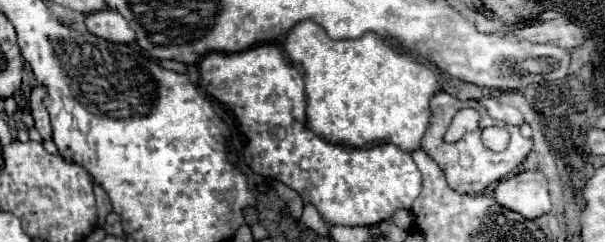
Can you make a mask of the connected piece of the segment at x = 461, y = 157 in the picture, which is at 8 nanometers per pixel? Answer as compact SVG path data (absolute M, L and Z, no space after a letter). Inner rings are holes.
M438 92L432 102L430 102L430 110L432 110L432 118L430 118L430 128L426 130L424 138L422 138L422 150L442 168L442 172L446 174L446 182L450 184L452 190L460 192L460 194L480 194L482 190L486 190L490 184L498 182L500 178L508 176L512 170L516 170L516 166L530 154L532 150L532 140L530 138L524 138L520 134L520 130L516 126L510 126L506 122L500 122L500 120L494 120L488 116L488 112L480 106L480 102L476 100L468 100L468 102L462 102L462 100L456 100L452 96L448 96L446 92ZM462 108L474 108L478 110L480 114L480 128L474 130L474 132L468 132L464 134L462 140L458 142L444 142L444 134L450 126L450 120L452 116L462 110ZM486 126L500 126L500 128L506 128L510 132L510 146L504 150L504 152L492 152L484 146L482 142L482 130Z

